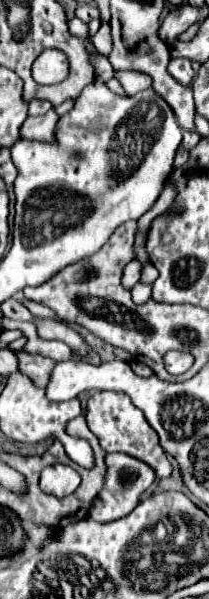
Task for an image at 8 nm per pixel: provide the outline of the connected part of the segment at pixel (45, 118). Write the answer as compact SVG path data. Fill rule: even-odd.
M53 109L41 117L29 117L21 127L21 137L53 143L55 141L55 125L57 125L57 113Z

